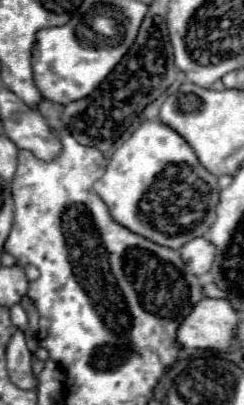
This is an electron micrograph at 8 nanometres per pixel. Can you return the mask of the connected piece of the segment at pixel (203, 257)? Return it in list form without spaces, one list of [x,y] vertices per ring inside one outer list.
[[[200,236],[200,238],[190,240],[190,244],[184,244],[180,248],[180,254],[182,254],[188,270],[196,276],[202,276],[212,268],[216,248],[214,248],[214,244],[210,244],[210,240]]]

